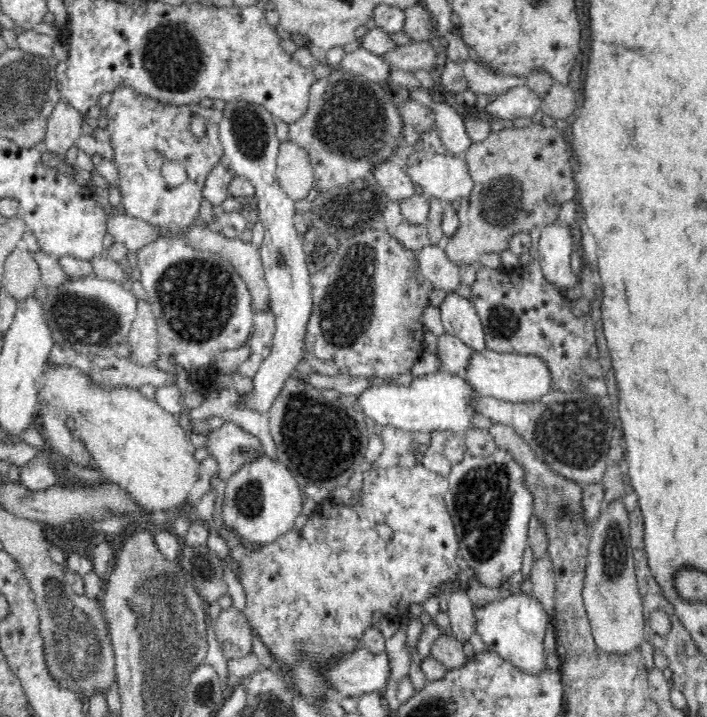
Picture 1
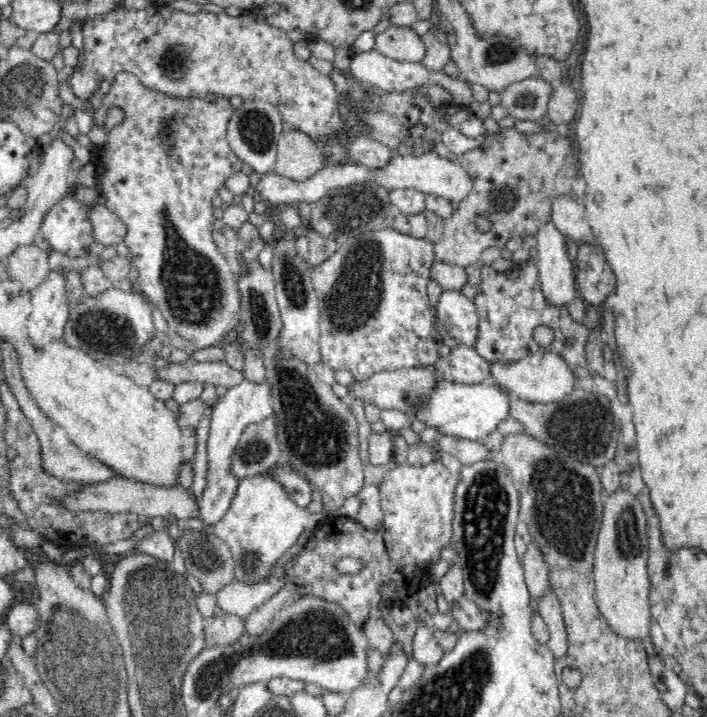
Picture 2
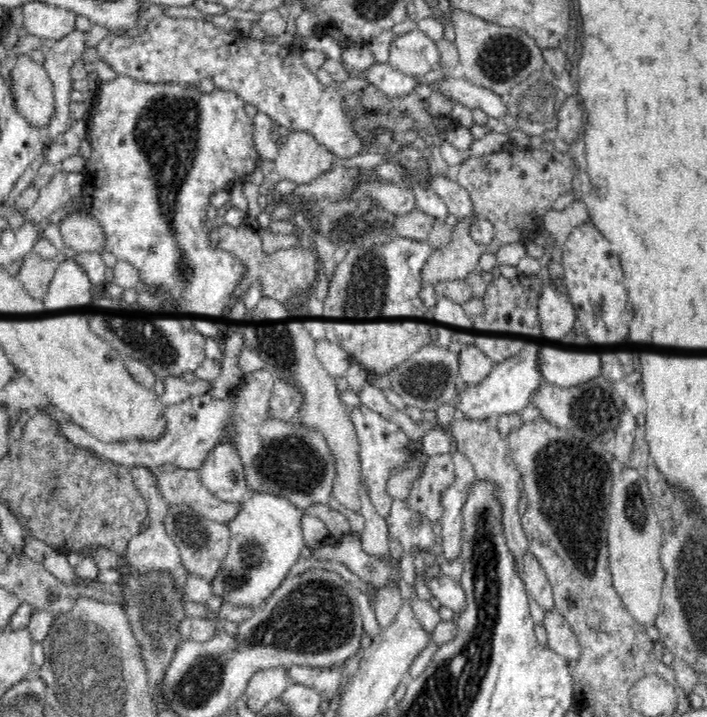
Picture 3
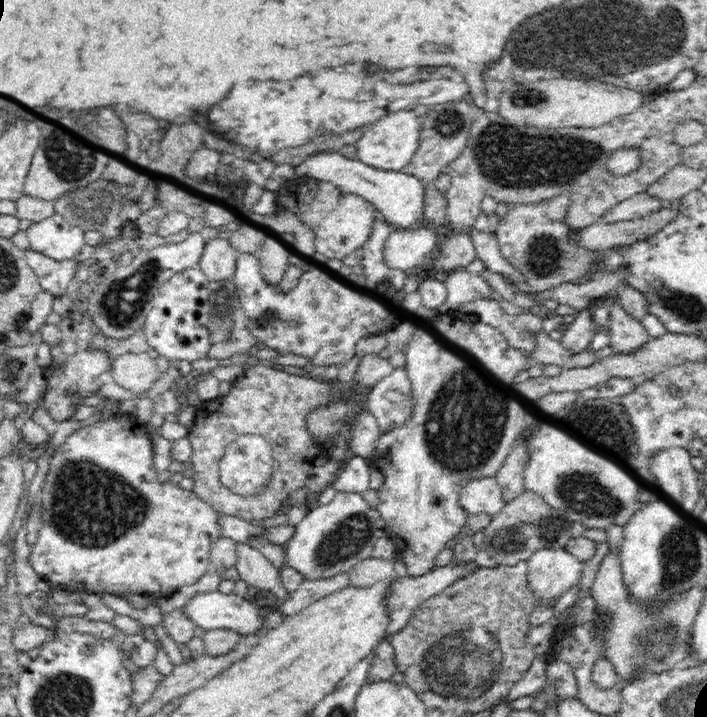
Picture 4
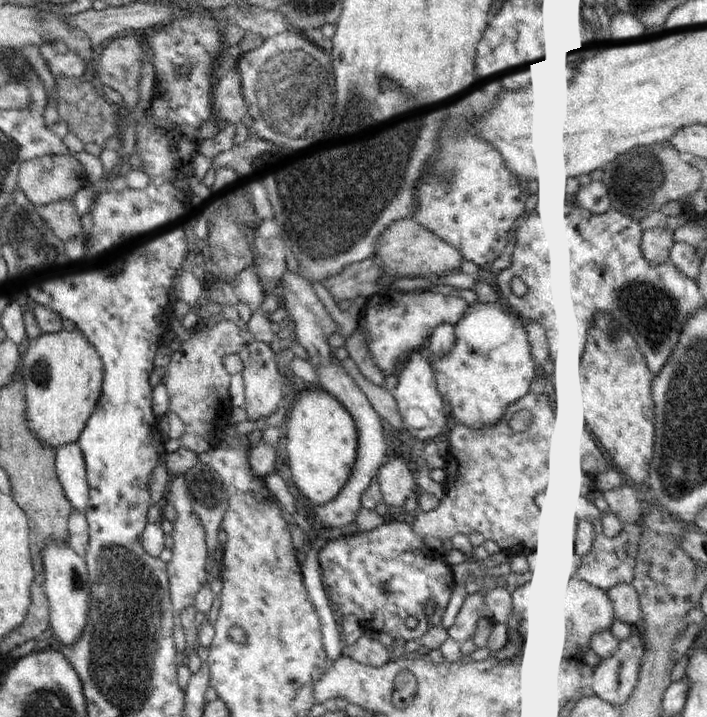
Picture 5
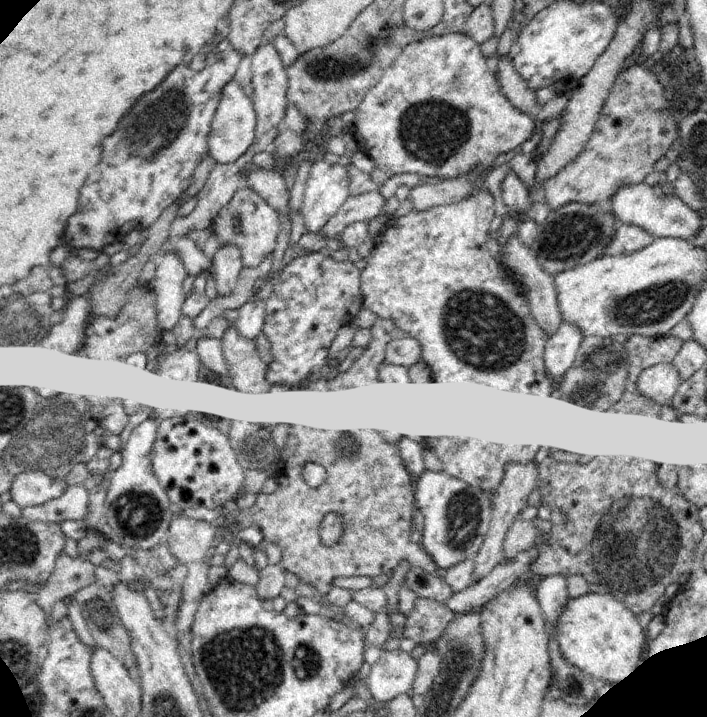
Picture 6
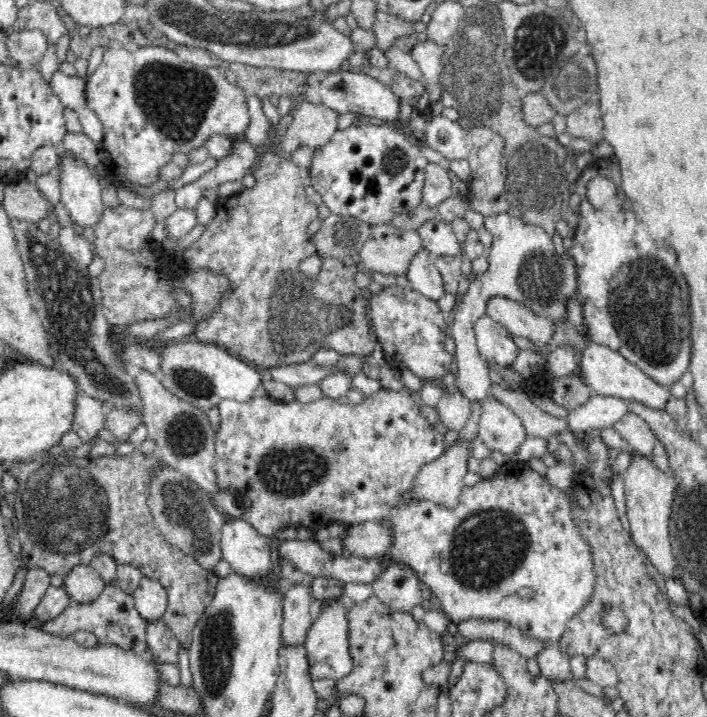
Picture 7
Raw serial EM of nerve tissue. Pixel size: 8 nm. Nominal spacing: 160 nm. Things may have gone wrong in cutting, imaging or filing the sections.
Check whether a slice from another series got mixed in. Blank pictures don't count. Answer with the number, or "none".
5

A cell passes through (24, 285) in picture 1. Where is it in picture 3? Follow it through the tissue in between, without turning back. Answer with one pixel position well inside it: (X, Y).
(37, 275)

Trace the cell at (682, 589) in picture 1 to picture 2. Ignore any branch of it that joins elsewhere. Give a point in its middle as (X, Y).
(688, 589)

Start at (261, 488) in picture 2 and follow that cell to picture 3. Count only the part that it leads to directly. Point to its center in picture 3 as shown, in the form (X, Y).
(267, 540)

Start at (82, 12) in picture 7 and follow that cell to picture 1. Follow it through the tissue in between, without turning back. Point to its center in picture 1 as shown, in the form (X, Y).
(21, 0)

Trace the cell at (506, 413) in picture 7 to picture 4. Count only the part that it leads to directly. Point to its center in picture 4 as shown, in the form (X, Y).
(404, 249)

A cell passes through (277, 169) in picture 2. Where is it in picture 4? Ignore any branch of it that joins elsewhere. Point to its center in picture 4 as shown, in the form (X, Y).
(137, 371)

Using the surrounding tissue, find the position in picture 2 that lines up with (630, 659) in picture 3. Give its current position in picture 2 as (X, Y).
(630, 664)

